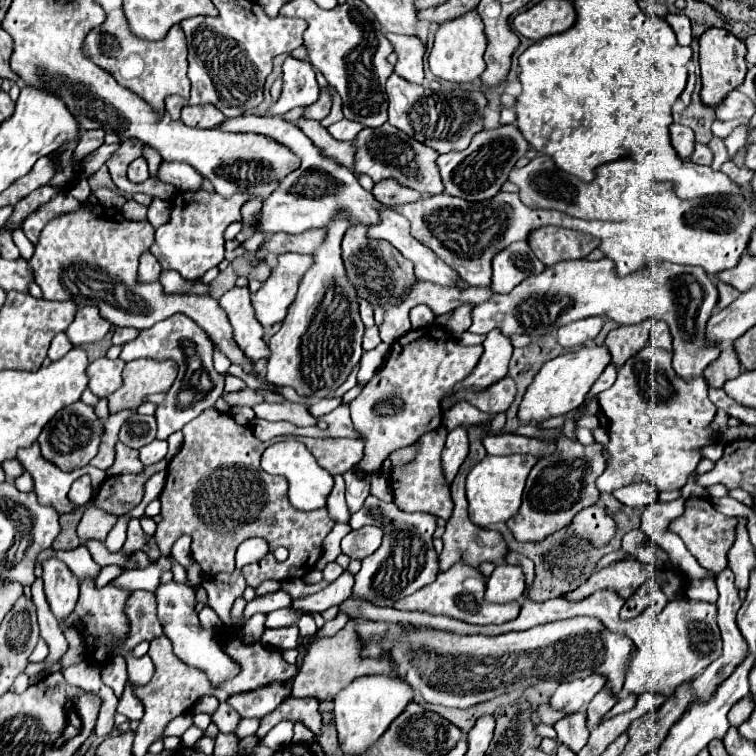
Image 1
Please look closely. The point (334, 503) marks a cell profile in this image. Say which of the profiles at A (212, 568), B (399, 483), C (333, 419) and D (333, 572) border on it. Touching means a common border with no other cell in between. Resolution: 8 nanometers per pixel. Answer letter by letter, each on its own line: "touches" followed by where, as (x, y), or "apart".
A: touches (329, 516)
B: apart
C: apart
D: apart

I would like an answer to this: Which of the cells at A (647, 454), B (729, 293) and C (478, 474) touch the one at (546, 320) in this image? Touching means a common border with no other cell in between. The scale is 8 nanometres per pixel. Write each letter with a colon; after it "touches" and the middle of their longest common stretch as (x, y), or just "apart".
A: touches (678, 373)
B: touches (717, 294)
C: apart

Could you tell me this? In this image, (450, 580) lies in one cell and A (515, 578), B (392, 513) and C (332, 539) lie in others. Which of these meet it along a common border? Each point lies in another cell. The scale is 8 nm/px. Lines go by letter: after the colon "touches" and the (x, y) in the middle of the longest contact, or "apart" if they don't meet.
A: touches (501, 603)
B: touches (417, 590)
C: apart

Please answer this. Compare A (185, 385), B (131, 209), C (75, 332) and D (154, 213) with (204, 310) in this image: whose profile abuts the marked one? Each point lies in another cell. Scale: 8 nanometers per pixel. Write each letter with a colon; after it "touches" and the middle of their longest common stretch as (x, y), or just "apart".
A: touches (186, 316)
B: touches (131, 219)
C: touches (99, 312)
D: touches (151, 224)

